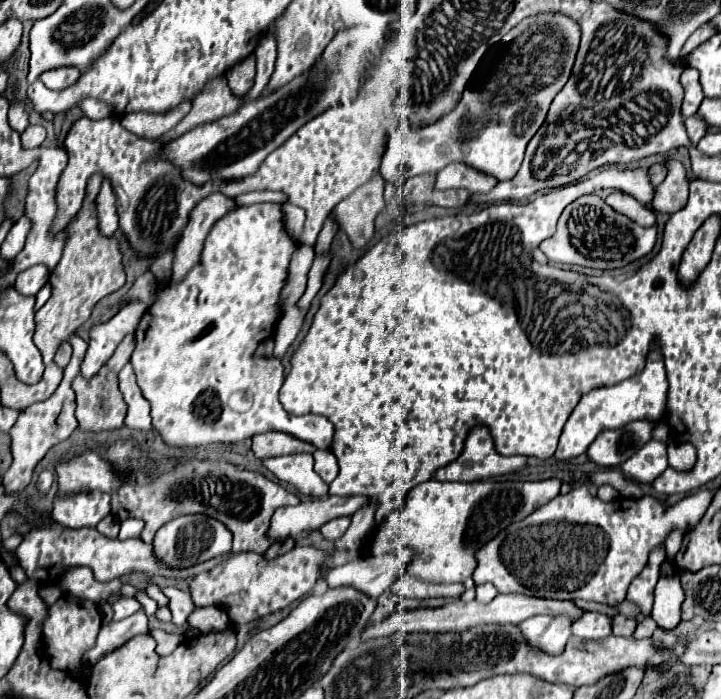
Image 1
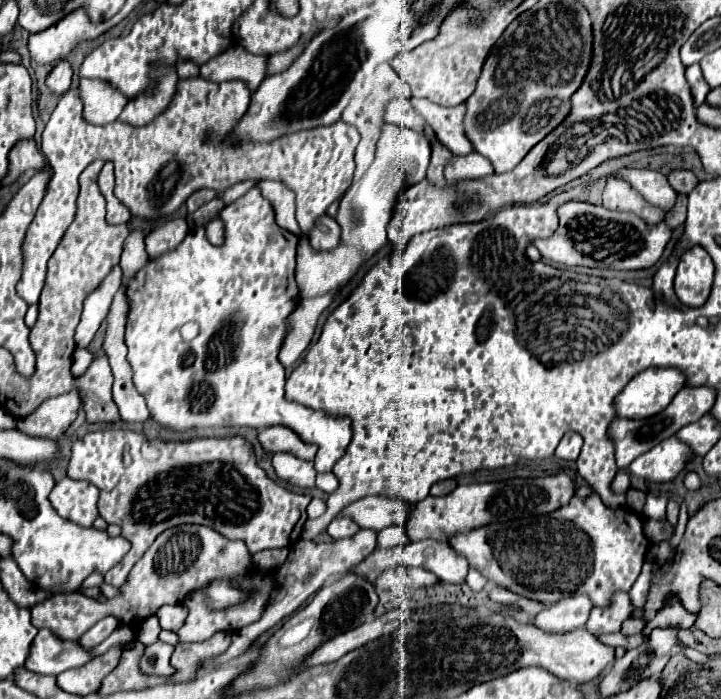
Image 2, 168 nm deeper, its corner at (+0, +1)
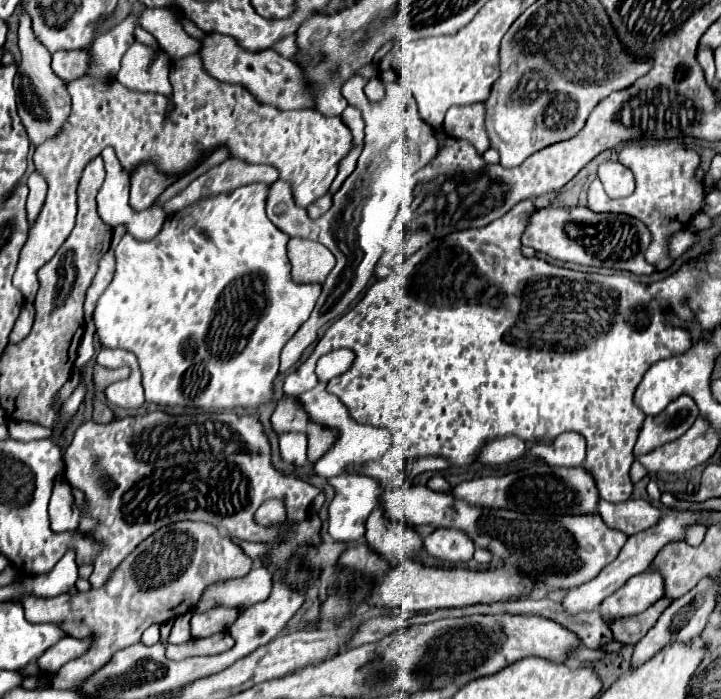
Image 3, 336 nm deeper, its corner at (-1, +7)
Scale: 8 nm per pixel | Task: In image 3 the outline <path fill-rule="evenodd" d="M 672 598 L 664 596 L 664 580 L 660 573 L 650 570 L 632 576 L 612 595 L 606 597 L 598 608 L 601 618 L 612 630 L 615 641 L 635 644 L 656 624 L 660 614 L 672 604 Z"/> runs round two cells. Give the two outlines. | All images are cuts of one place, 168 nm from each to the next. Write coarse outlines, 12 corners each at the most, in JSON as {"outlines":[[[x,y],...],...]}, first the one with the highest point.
{"outlines":[[[650,570],[632,576],[598,608],[608,626],[664,596]],[[662,596],[643,613],[615,619],[615,641],[638,643],[672,604]]]}

